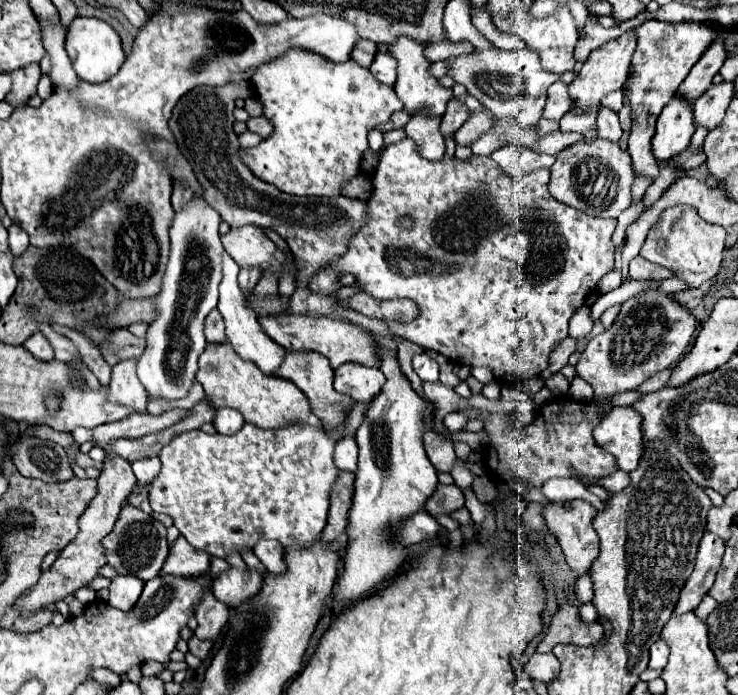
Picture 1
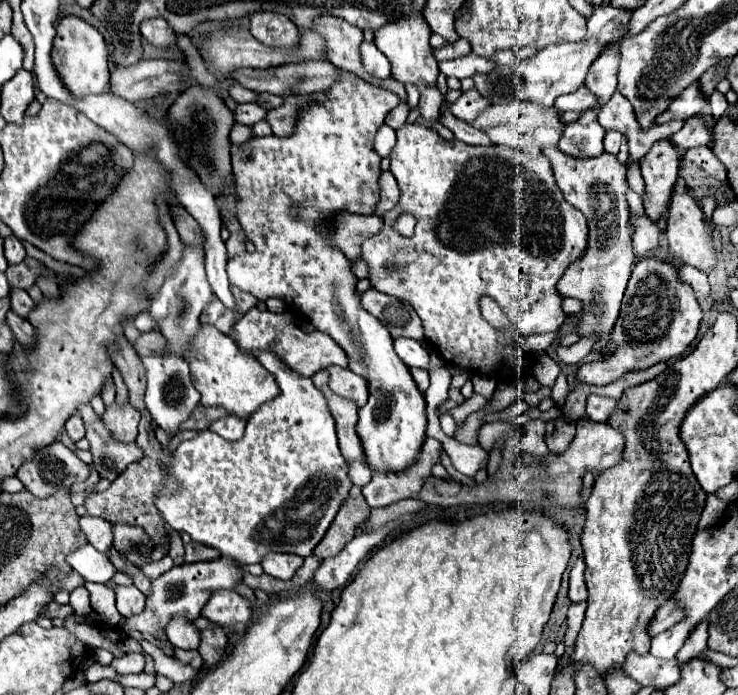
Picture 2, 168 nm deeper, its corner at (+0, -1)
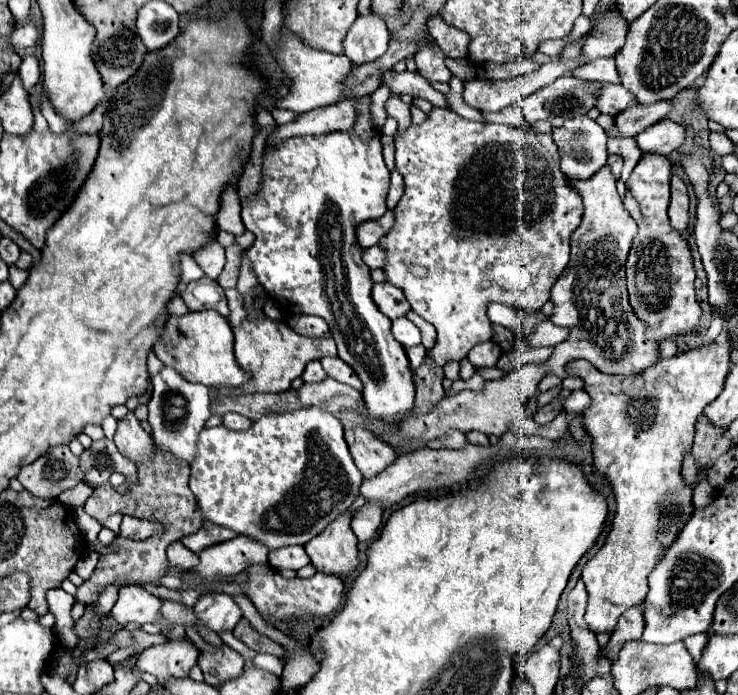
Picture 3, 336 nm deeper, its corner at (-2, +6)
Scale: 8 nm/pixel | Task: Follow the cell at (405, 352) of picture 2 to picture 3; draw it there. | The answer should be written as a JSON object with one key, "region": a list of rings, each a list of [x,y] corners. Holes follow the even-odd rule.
{"region":[[[397,318],[393,320],[393,336],[405,346],[415,346],[415,344],[421,344],[421,334],[419,334],[419,328],[409,320],[409,318]]]}

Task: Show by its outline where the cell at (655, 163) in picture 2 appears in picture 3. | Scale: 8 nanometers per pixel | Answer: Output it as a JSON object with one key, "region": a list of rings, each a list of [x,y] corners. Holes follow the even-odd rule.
{"region":[[[643,154],[635,170],[627,180],[627,192],[623,206],[637,222],[637,234],[633,238],[627,258],[627,290],[629,302],[635,314],[647,322],[647,336],[661,342],[663,338],[691,332],[701,316],[701,308],[695,298],[695,270],[691,248],[687,240],[669,224],[669,180],[671,162],[661,154]]]}

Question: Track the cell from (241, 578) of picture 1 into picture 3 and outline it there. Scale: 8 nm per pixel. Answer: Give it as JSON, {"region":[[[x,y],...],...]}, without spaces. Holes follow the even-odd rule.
{"region":[[[205,594],[197,600],[193,612],[201,628],[217,634],[231,632],[241,620],[241,610],[229,594]]]}

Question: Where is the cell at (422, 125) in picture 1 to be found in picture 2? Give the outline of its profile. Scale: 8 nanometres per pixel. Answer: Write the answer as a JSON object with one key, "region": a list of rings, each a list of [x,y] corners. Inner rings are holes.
{"region":[[[419,85],[419,93],[421,93],[421,99],[419,99],[419,113],[425,121],[429,123],[435,123],[439,121],[439,107],[441,107],[441,93],[437,87],[425,87],[425,85]]]}

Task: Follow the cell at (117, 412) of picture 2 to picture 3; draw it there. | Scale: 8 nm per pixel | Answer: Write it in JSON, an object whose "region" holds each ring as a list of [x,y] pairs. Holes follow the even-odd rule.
{"region":[[[129,412],[123,420],[119,420],[113,442],[119,448],[119,452],[125,458],[135,460],[135,464],[151,460],[155,456],[155,444],[151,440],[151,436],[141,428],[141,424],[133,412]]]}

